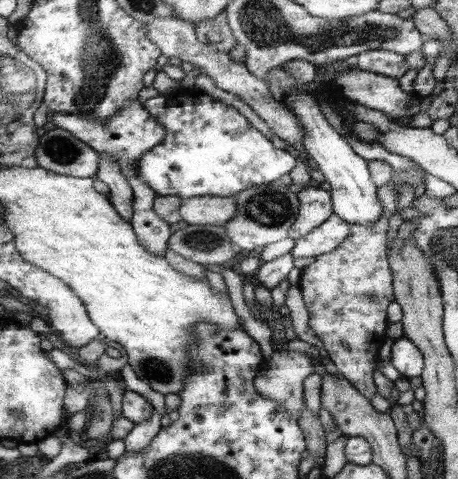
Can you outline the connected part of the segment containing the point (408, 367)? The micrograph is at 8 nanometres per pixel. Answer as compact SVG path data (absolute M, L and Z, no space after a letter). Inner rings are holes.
M406 337L393 340L390 361L400 372L400 377L421 376L424 372L425 358L417 345Z

